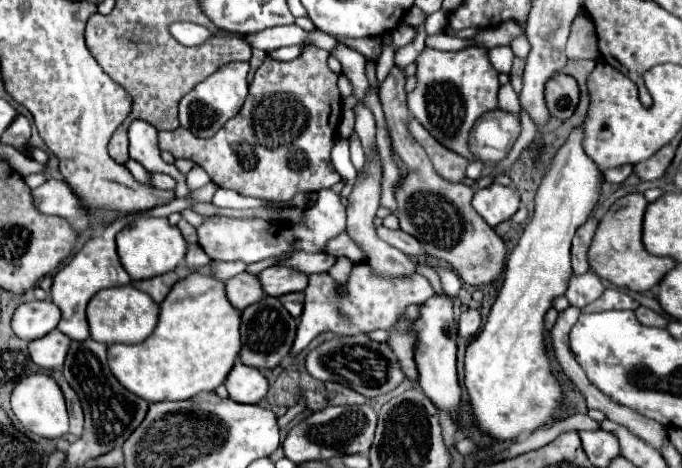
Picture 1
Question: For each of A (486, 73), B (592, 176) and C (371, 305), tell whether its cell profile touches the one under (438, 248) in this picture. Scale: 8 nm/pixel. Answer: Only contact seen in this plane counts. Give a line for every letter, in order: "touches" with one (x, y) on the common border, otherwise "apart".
A: touches (407, 106)
B: touches (504, 263)
C: apart

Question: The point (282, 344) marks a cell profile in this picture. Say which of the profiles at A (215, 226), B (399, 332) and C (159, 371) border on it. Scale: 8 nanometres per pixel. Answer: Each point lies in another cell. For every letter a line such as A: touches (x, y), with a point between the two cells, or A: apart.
A: apart
B: apart
C: touches (240, 336)

